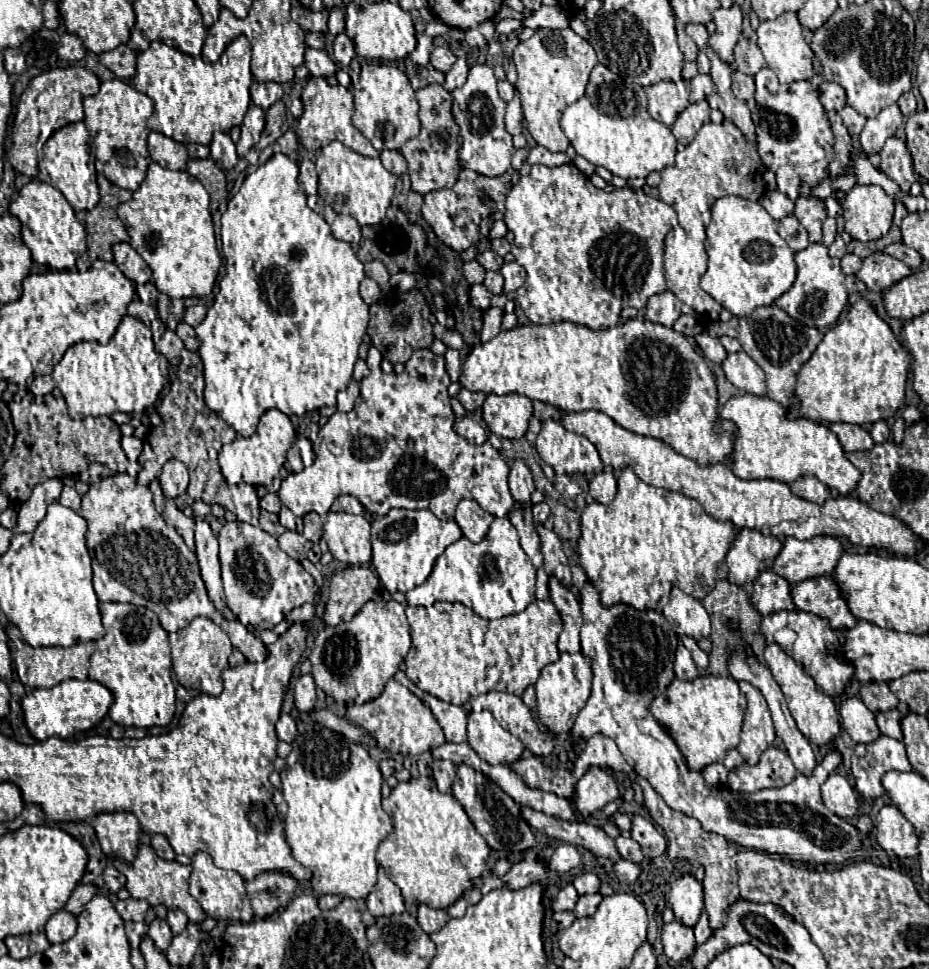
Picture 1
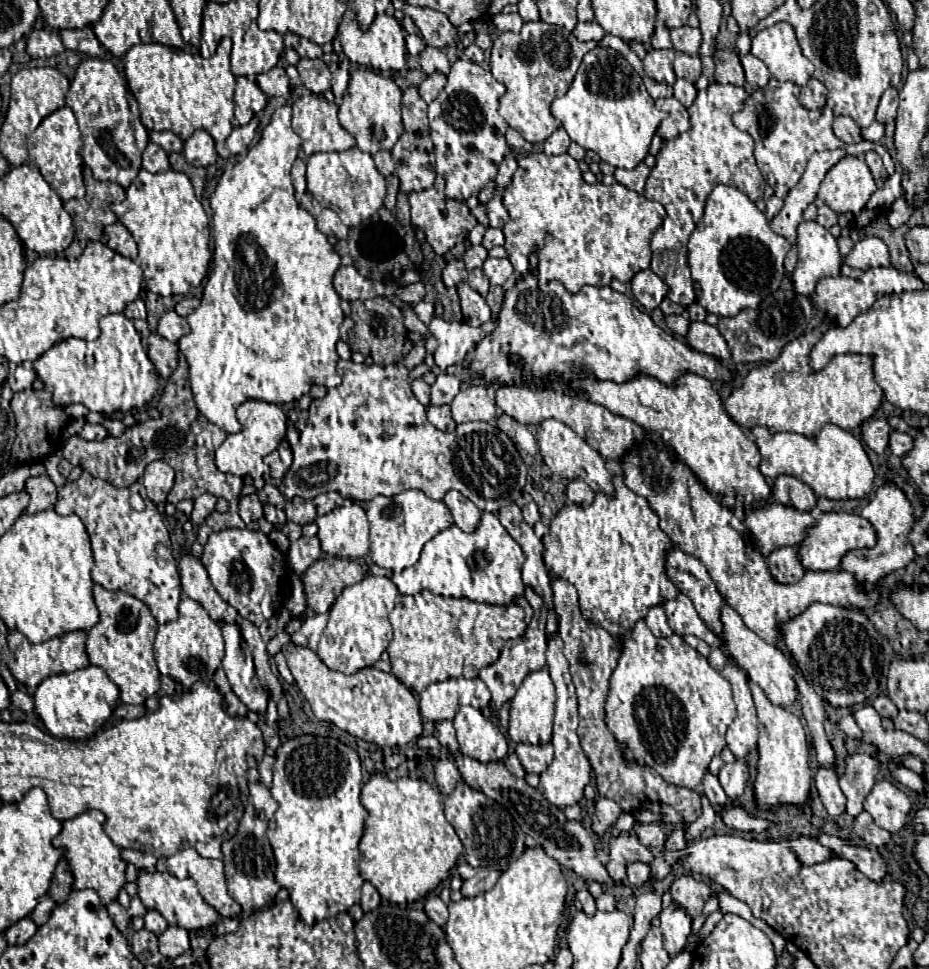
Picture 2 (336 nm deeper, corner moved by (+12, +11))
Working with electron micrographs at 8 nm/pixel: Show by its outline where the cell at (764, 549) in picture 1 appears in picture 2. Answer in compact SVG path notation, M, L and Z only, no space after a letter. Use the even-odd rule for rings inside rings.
M772 502L748 512L744 524L766 558L776 548L798 546L816 520L810 512L796 512L794 508Z

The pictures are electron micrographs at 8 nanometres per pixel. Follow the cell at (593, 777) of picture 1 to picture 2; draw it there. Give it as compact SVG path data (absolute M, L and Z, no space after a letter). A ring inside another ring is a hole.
M556 634L552 636L552 640L548 642L548 650L546 650L546 668L550 672L550 678L554 682L556 688L556 716L554 716L554 738L552 738L552 746L554 746L554 760L552 764L540 774L540 792L544 794L544 798L558 806L558 808L566 808L576 804L582 794L584 794L584 786L590 782L590 764L588 758L584 756L582 748L580 748L580 740L576 734L578 728L578 700L576 700L576 692L574 692L574 684L570 678L570 670L568 670L568 660L564 658L562 652L562 638Z

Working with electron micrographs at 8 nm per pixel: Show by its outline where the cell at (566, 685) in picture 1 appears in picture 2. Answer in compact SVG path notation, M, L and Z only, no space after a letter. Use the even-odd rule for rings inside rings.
M542 668L538 672L528 674L510 704L508 736L514 742L526 742L526 744L550 742L552 740L552 720L554 720L554 700L556 700L556 692L552 688L552 680L548 676L548 670Z

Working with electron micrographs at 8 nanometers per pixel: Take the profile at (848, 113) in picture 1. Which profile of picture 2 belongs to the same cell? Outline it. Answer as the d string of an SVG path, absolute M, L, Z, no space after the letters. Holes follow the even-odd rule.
M836 116L834 118L834 134L844 142L844 144L858 144L862 142L862 134L860 128L856 126L856 122L848 116Z

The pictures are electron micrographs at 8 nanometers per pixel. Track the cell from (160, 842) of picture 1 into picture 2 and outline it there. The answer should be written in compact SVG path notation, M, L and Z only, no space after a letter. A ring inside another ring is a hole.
M122 850L122 860L134 864L138 870L146 870L146 872L156 872L156 858L152 854L144 854L138 850Z

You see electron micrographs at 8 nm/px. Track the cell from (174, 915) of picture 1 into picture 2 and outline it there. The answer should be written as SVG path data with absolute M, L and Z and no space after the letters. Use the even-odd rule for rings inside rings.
M148 910L146 916L144 916L144 928L150 930L152 934L160 936L160 934L168 928L168 922L162 918L162 914L158 914L158 912L154 912L154 910Z

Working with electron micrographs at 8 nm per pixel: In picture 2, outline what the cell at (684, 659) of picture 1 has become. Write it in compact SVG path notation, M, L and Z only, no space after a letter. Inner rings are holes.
M652 606L644 618L646 626L652 630L654 636L672 636L672 630L666 622L666 614L662 606Z

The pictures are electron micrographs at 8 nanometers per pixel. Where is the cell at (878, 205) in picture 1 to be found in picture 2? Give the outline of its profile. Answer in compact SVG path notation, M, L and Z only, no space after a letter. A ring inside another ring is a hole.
M844 156L824 176L818 198L834 212L860 214L868 198L876 192L876 182L862 158Z

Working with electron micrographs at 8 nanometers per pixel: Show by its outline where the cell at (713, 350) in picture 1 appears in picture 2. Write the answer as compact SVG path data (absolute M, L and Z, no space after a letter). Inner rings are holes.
M666 316L666 326L668 326L676 336L680 336L680 338L686 336L688 324L690 324L690 320L686 320L686 318L682 318L682 316Z

